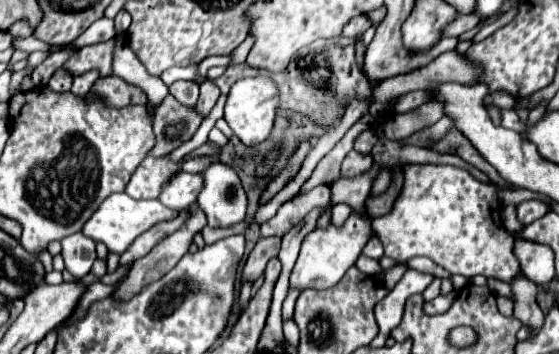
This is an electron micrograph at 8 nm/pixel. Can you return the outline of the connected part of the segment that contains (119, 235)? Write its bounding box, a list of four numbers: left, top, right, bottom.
[82,193,180,253]

